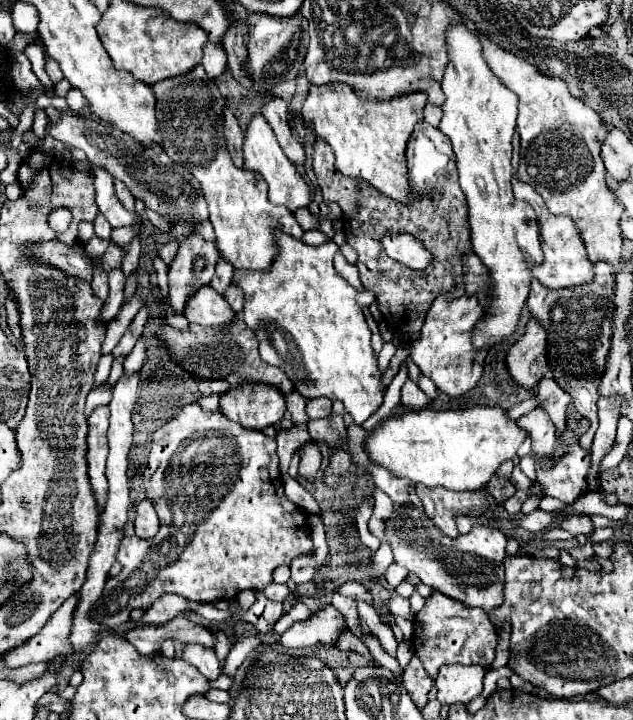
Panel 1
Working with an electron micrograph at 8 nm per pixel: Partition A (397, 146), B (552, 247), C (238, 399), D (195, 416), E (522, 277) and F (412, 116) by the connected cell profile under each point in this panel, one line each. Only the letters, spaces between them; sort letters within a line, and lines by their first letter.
A F
B
C
D
E

